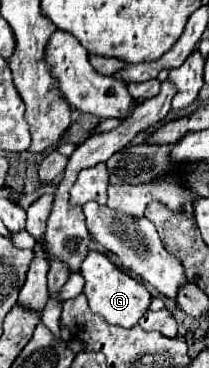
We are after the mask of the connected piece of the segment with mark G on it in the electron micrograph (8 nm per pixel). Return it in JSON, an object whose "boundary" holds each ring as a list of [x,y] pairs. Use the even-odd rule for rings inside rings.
{"boundary":[[[88,251],[86,259],[80,265],[80,275],[84,277],[86,285],[84,285],[84,295],[90,303],[90,309],[98,315],[102,315],[108,323],[112,325],[120,325],[120,327],[132,327],[140,321],[142,313],[146,313],[148,305],[150,305],[150,293],[146,291],[146,287],[142,283],[138,283],[136,279],[128,277],[126,273],[122,273],[118,267],[114,267],[114,263],[98,253],[98,251]]]}

